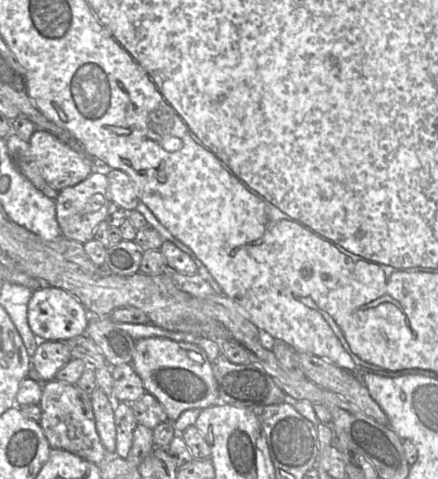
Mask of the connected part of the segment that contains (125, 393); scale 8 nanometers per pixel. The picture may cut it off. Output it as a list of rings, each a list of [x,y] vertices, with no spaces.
[[[122,364],[111,368],[113,378],[111,401],[132,403],[139,399],[146,390],[139,375],[131,364]]]

